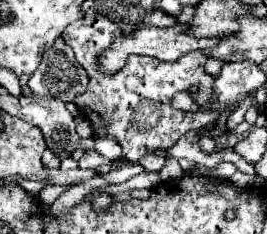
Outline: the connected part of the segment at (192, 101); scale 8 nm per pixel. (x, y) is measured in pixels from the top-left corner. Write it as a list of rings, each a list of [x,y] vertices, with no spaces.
[[[188,89],[184,93],[176,93],[172,99],[170,99],[170,105],[174,109],[180,109],[180,111],[198,111],[198,101],[194,97],[194,89]]]

